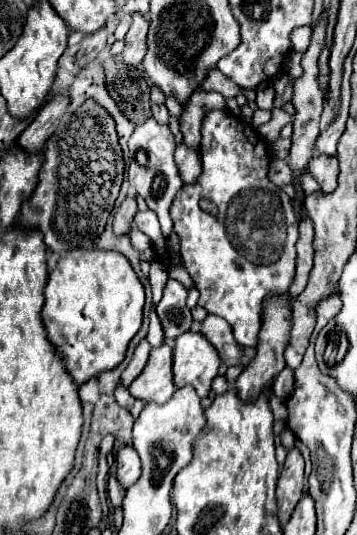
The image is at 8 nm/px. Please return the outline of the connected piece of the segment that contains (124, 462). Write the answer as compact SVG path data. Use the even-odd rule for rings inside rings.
M123 446L117 456L115 456L115 464L117 464L117 480L119 484L127 490L129 486L133 486L133 482L139 480L141 476L141 460L137 456L137 452L133 448Z

